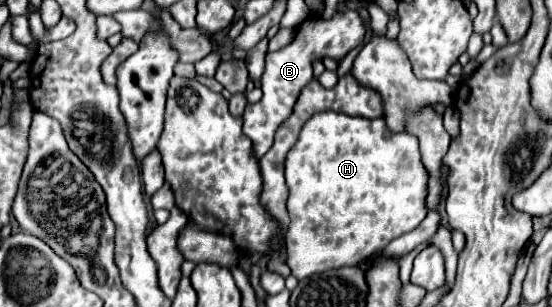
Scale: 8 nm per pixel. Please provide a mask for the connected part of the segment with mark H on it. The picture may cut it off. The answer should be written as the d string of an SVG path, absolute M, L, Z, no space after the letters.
M319 112L313 114L313 118L309 118L303 124L303 130L299 132L299 138L295 142L295 146L287 152L287 160L285 160L285 182L287 182L287 190L289 190L289 198L287 198L287 210L289 210L289 230L285 234L285 244L287 244L287 266L291 268L291 274L297 280L303 280L311 274L319 274L325 270L333 270L333 268L341 268L341 266L355 266L359 260L369 258L371 254L383 252L385 246L399 238L405 232L411 232L413 228L417 228L425 216L429 214L425 198L427 198L427 168L421 162L419 156L419 142L413 134L393 134L391 130L387 130L385 122L381 118L373 118L367 120L363 116L347 116L347 114L339 114L339 112Z

